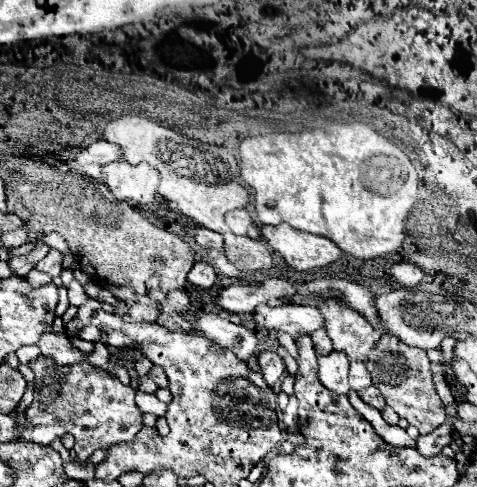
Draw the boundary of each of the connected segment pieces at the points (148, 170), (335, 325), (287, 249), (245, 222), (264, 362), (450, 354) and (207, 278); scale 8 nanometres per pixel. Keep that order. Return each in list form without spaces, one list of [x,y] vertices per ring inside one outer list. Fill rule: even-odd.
[[[124,160],[112,162],[110,166],[102,166],[102,182],[120,202],[158,202],[158,176],[156,170],[148,164],[128,164]]]
[[[334,300],[320,304],[320,312],[324,316],[326,332],[334,344],[334,350],[346,352],[348,360],[364,362],[368,352],[372,352],[376,346],[376,340],[380,340],[382,332],[356,310],[340,306]]]
[[[290,224],[262,226],[262,238],[272,250],[280,252],[286,264],[296,272],[328,266],[342,256],[340,248],[328,238],[294,230]]]
[[[238,208],[238,210],[232,210],[232,212],[226,214],[226,224],[230,226],[230,230],[232,230],[234,234],[240,234],[240,236],[246,236],[248,226],[250,226],[252,222],[254,222],[254,220],[252,220],[250,212],[244,210],[244,208]]]
[[[260,352],[258,354],[258,366],[260,366],[260,374],[264,376],[268,386],[274,386],[274,382],[284,372],[284,362],[280,360],[280,356],[276,352]]]
[[[444,338],[442,344],[440,344],[440,352],[444,356],[444,362],[446,364],[452,364],[454,362],[454,346],[456,346],[456,338]]]
[[[200,260],[188,272],[188,282],[198,286],[198,288],[212,288],[214,282],[216,282],[216,272],[214,272],[214,268],[208,262]]]

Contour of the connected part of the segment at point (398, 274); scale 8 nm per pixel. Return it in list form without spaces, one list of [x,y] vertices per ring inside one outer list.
[[[394,264],[392,266],[392,276],[402,284],[402,286],[408,286],[408,288],[414,288],[422,278],[424,278],[424,272],[414,266],[414,264]]]

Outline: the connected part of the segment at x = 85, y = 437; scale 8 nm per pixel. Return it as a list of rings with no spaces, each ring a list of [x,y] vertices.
[[[42,354],[36,360],[30,360],[28,366],[34,372],[34,400],[24,410],[26,420],[34,426],[64,426],[76,438],[74,452],[80,460],[88,460],[88,456],[98,448],[132,440],[142,428],[142,412],[136,408],[134,390],[102,368],[92,366],[90,362],[60,366]]]

